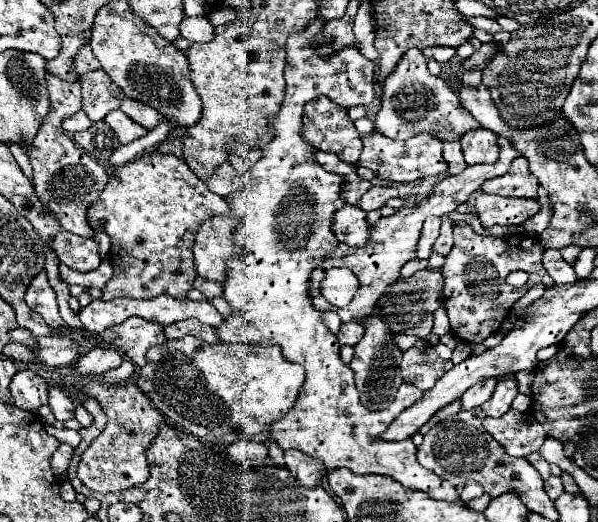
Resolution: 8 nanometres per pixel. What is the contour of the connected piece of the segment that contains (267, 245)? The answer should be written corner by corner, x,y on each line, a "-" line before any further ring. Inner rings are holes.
315,19
313,27
305,31
305,35
293,35
289,39
287,47
287,65
285,65
285,101
279,109
279,113
271,119
271,127
275,131
275,139
261,149
263,157
249,169
249,175
253,177
245,189
239,189
231,195
227,195
227,203
231,207
229,215
241,217
241,225
237,227
237,233
233,235
235,241
245,249
243,259
229,259
229,277
225,281
225,291
223,297
231,305
231,319
239,323
239,327
233,325
233,339
237,343
255,343
255,345
281,345
283,355
291,363
299,363
305,369
305,381
301,385
299,397
291,411
273,421
269,429
269,443
277,443
283,451
285,449
299,449
311,457
323,459
327,469
337,469
337,467
347,467
353,473
375,473
375,475
387,475
391,479
397,479
405,487
417,487
419,491
429,493
429,497
439,499
439,501
459,501
459,493
455,485
449,481
441,479
433,471
421,467
415,459
417,447
413,445
411,439
407,441
397,441
397,443
381,443
375,441
373,437
385,431
389,423
395,421
395,417
411,407
417,399
421,399
421,391
409,383
403,383
397,391
397,399
381,411
367,411
361,401
359,401
359,391
355,389
353,381
353,371
347,363
341,361
339,357
339,343
337,337
323,325
321,321
321,311
317,311
311,305
309,299
309,275
313,267
319,265
321,257
325,253
333,251
337,247
337,239
333,231
329,231
329,219
337,207
343,205
341,201
341,183
343,177
327,173
323,167
319,167
313,161
315,149
309,147
301,139
301,117
303,117
303,105
305,101
311,101
313,97
325,95
331,101
337,101
337,105
349,109
353,105
369,105
375,97
375,63
365,59
359,49
347,47
345,51
339,51
333,59
321,59
317,51
311,47
313,35
321,31
323,21

